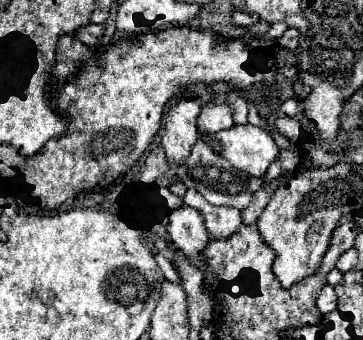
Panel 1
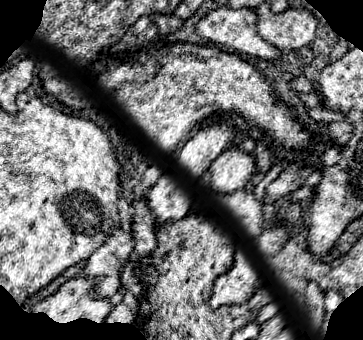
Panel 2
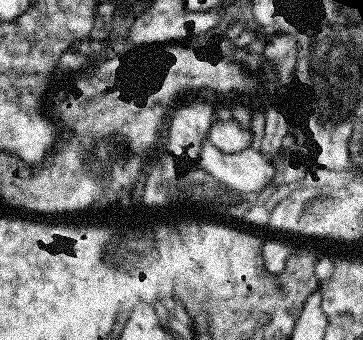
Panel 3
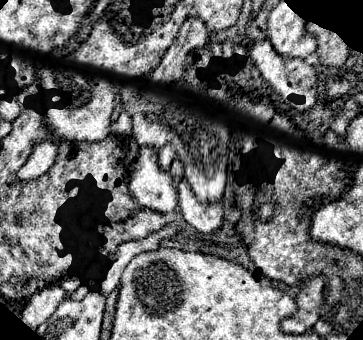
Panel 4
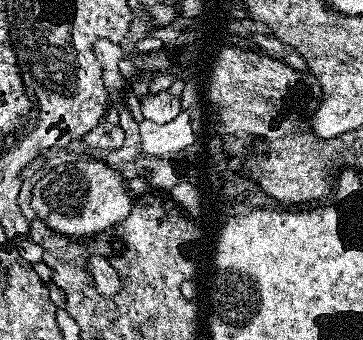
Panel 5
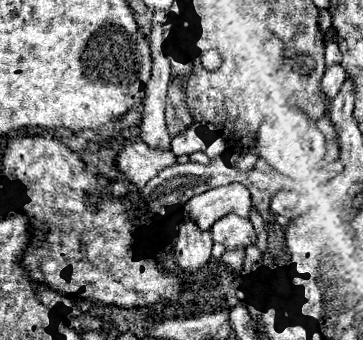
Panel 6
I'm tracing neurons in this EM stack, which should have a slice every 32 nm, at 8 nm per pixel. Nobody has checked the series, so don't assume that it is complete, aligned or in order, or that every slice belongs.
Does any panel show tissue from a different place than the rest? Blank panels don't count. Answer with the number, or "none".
none

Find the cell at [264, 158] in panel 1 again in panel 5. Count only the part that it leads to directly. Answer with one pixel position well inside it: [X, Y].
[157, 140]

